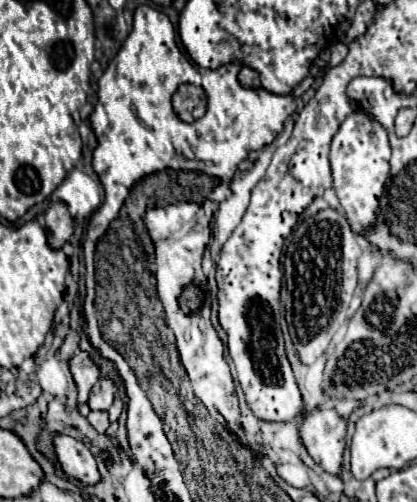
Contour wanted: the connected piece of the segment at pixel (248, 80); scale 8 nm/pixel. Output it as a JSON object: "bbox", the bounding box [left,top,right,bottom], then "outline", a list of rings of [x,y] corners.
{"bbox":[239,67,259,87],"outline":[[[241,67],[241,71],[239,71],[239,83],[243,87],[259,87],[259,75],[257,75],[257,71]]]}

